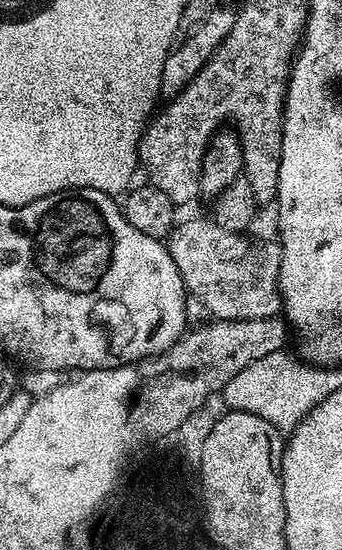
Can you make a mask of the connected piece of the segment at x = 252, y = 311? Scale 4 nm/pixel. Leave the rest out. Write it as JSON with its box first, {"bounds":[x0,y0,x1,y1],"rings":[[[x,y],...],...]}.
{"bounds":[168,218,282,320],"rings":[[[212,218],[181,221],[168,237],[170,257],[180,270],[187,293],[193,299],[195,296],[214,320],[255,320],[282,312],[278,292],[282,245],[249,244],[246,238],[224,230]]]}

